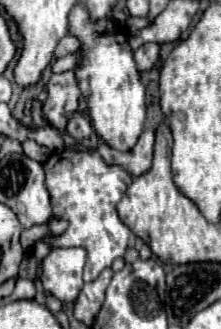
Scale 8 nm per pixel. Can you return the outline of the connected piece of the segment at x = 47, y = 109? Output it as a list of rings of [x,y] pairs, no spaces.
[[[72,70],[64,74],[52,74],[46,86],[48,86],[48,98],[42,104],[42,118],[46,118],[54,128],[64,132],[66,124],[64,122],[58,124],[58,120],[62,116],[70,116],[78,108],[78,100],[80,100],[76,76]]]

